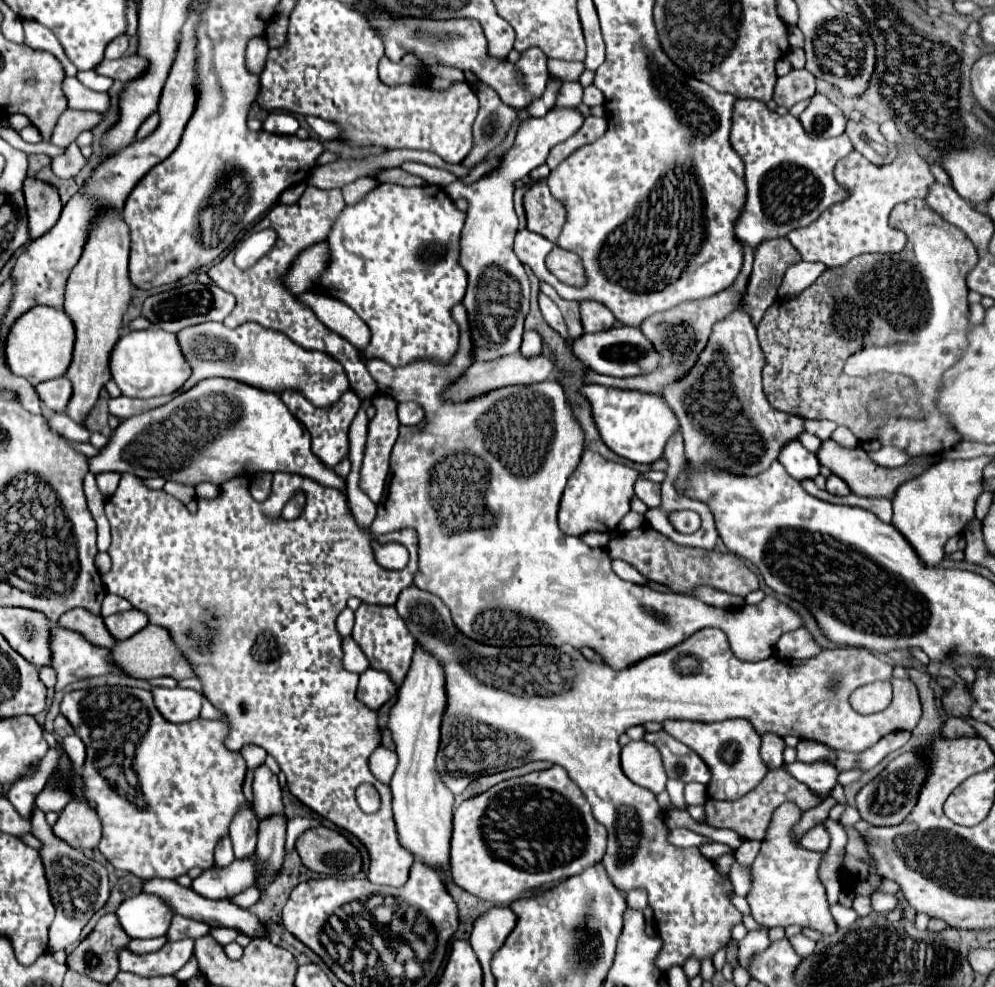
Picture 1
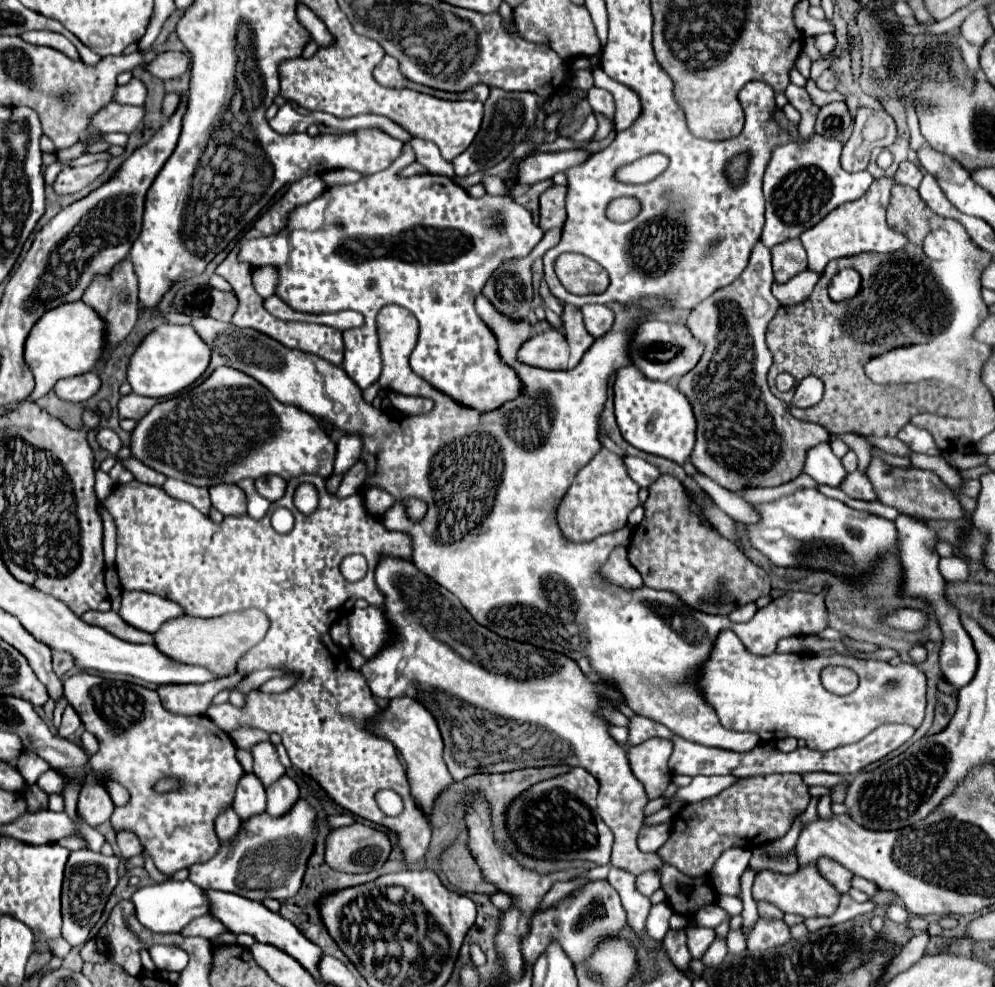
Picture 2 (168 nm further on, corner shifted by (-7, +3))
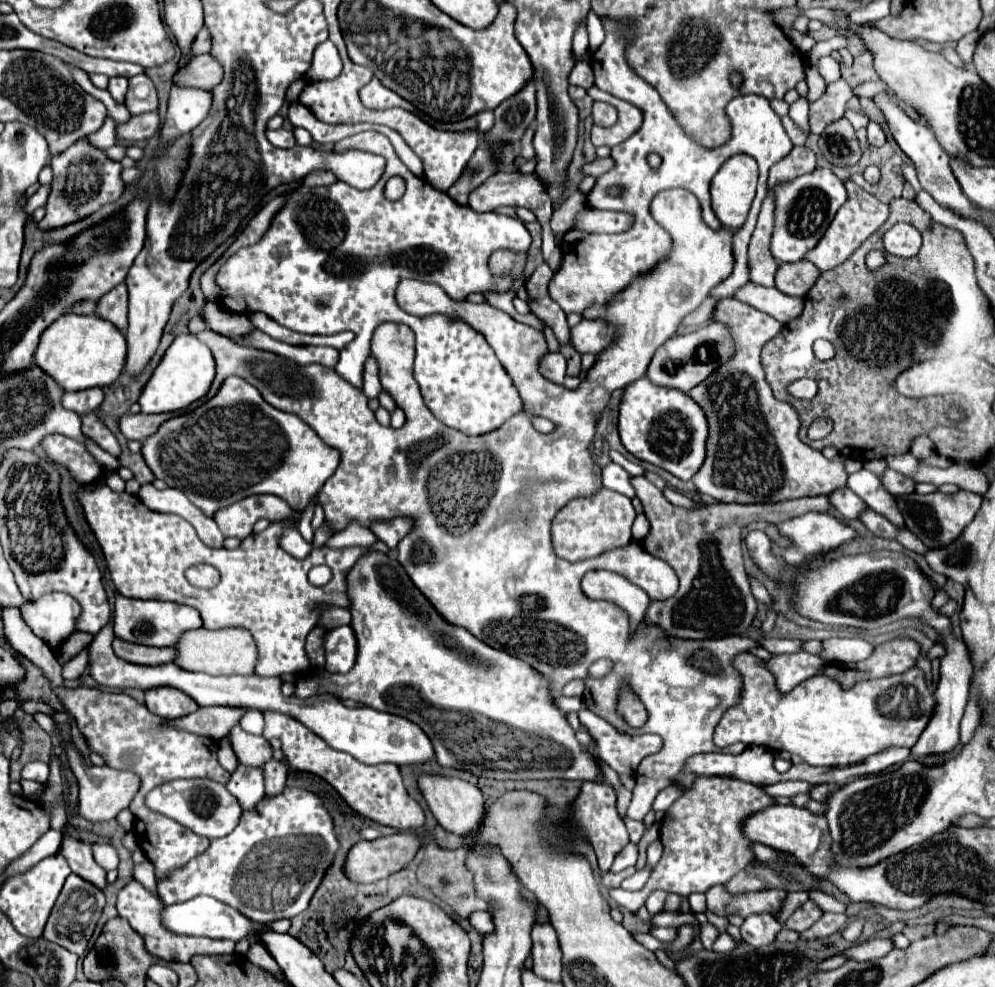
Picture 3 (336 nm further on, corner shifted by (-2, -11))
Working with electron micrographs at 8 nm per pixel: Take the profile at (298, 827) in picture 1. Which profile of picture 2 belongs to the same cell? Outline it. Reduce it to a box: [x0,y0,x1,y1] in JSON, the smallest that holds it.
[325,814,355,828]

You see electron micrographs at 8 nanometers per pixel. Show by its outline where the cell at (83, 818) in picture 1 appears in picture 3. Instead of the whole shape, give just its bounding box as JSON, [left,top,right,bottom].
[66,744,140,820]

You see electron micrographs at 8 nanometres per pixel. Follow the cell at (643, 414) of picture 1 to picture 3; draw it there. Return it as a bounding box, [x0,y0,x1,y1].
[618,376,708,482]

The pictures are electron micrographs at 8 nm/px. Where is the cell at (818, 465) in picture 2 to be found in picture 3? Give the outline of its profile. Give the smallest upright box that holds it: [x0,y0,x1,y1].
[830,488,868,520]

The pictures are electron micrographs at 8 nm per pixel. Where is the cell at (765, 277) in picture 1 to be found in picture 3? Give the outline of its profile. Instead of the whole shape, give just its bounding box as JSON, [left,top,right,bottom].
[776,260,818,296]

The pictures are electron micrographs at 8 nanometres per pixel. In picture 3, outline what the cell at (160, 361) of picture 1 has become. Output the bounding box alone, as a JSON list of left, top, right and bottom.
[138,334,216,414]

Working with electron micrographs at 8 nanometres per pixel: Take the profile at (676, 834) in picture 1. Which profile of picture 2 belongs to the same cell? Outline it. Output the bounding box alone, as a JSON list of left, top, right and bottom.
[709,848,751,898]

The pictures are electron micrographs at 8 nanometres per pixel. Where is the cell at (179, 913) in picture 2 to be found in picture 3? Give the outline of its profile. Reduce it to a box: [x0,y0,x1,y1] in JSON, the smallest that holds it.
[162,896,272,942]

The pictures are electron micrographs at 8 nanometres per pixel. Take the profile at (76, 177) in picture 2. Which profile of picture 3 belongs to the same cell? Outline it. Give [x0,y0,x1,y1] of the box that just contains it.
[38,136,126,230]

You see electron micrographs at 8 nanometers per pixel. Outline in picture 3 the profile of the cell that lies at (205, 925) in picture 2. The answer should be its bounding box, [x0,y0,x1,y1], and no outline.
[118,880,234,962]

